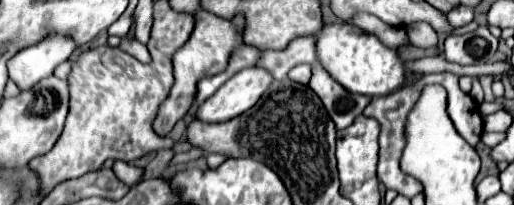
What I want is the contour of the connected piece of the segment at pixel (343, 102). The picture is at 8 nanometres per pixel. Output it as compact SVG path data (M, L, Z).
M319 64L313 66L313 76L309 80L309 88L321 98L321 102L327 108L337 130L347 128L349 122L353 122L357 116L361 116L365 106L371 100L369 96L353 94L349 90L345 92L345 88Z

